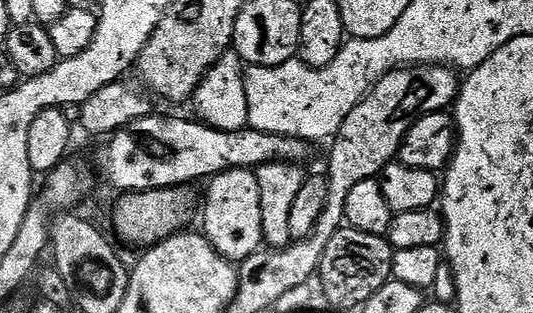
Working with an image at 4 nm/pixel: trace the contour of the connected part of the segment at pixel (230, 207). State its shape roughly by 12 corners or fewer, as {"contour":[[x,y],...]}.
{"contour":[[255,172],[210,178],[201,231],[242,263],[264,244]]}

